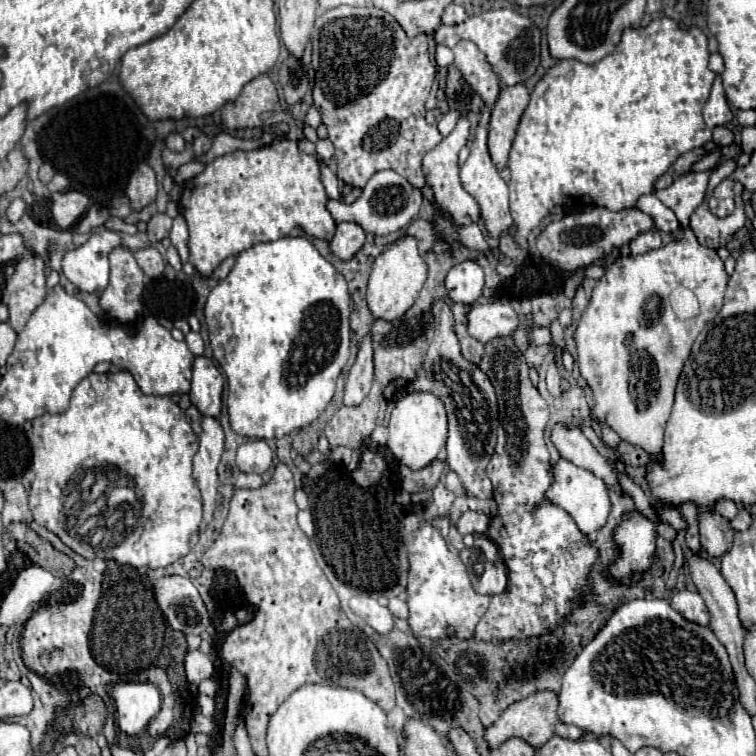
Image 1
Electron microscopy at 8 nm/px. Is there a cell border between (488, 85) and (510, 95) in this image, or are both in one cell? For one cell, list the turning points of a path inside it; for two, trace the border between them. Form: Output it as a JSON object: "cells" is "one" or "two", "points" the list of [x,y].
{"cells":"two","points":[[490,108],[492,107],[492,105],[494,105],[494,103],[497,101],[497,98],[499,97],[501,84]]}

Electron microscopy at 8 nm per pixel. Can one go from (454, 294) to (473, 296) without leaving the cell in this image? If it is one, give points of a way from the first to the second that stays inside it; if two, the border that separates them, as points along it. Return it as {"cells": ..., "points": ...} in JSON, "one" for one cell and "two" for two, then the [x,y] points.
{"cells":"one","points":[[464,295]]}

